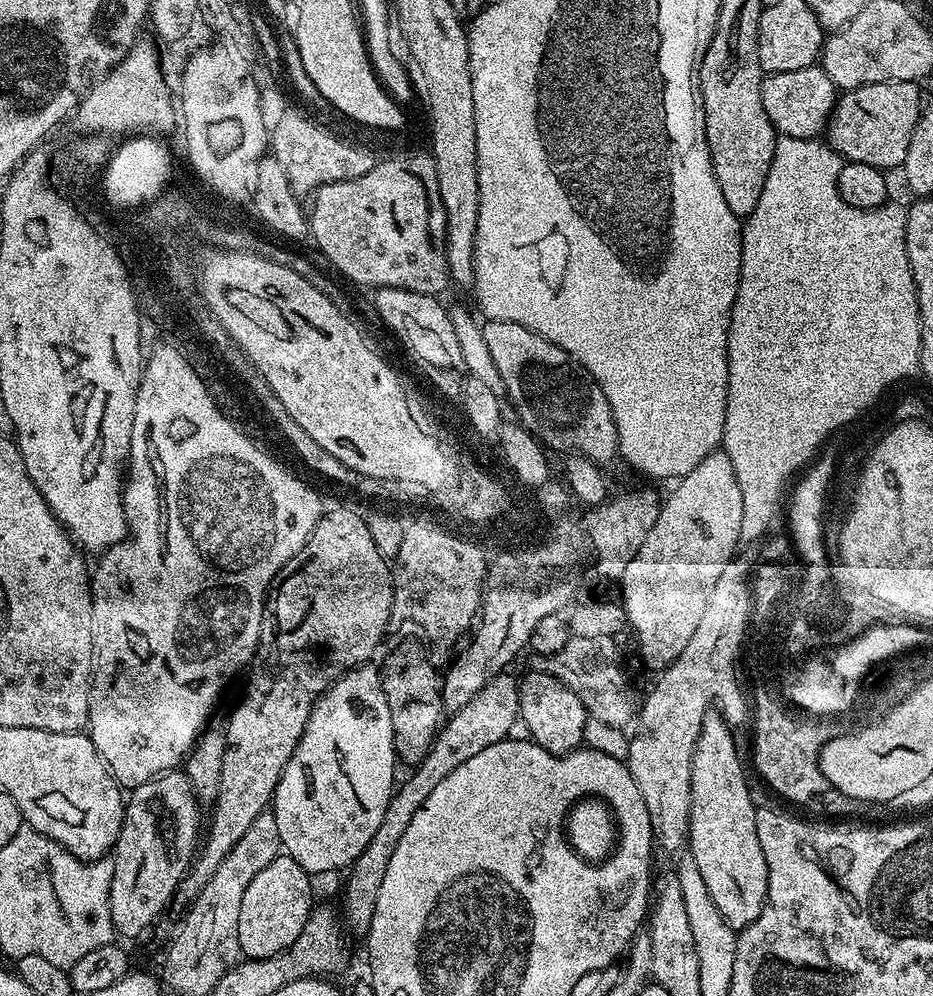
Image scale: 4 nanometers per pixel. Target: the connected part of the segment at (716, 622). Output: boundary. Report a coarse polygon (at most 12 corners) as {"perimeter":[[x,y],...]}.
{"perimeter":[[750,565],[722,566],[686,650],[639,705],[626,763],[654,844],[688,838],[708,710],[750,716],[736,681]]}

